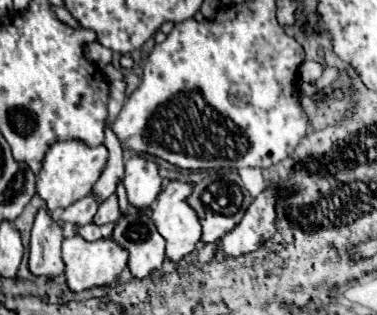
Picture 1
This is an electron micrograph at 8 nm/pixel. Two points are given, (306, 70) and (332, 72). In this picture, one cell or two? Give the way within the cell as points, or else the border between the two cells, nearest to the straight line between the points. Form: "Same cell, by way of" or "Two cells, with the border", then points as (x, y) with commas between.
Two cells, with the border (315, 83), (322, 76), (325, 67)

